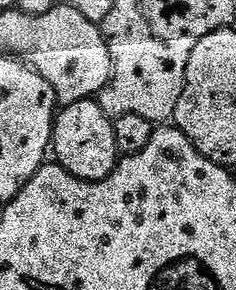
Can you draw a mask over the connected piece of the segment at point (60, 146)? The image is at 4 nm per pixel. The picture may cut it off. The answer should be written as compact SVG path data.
M89 99L63 106L52 125L52 148L55 160L79 181L104 181L116 169L118 154L114 143L113 118L108 117L99 100Z

